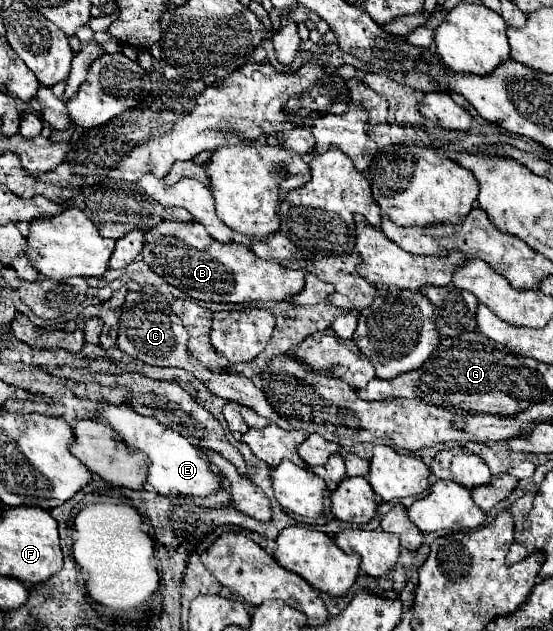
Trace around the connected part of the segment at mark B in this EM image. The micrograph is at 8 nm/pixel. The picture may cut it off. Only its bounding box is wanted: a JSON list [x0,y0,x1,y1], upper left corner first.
[142,222,304,304]

